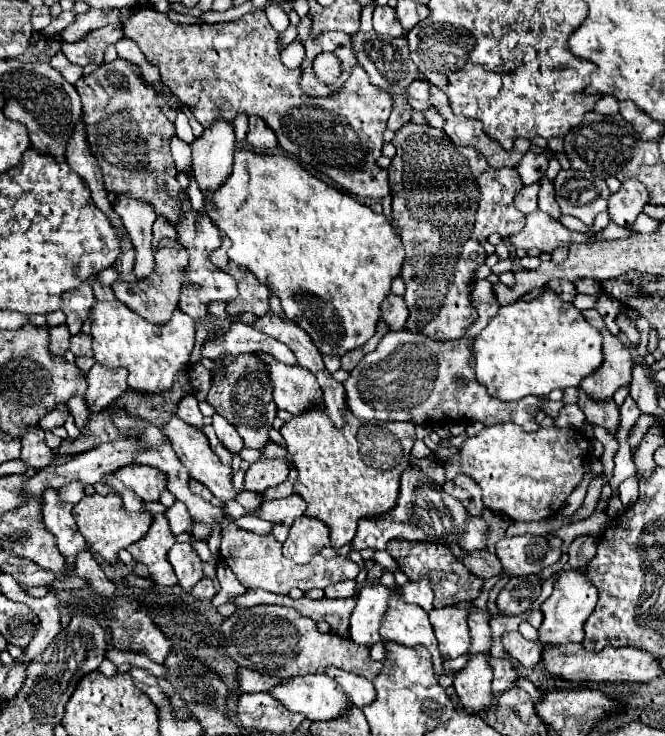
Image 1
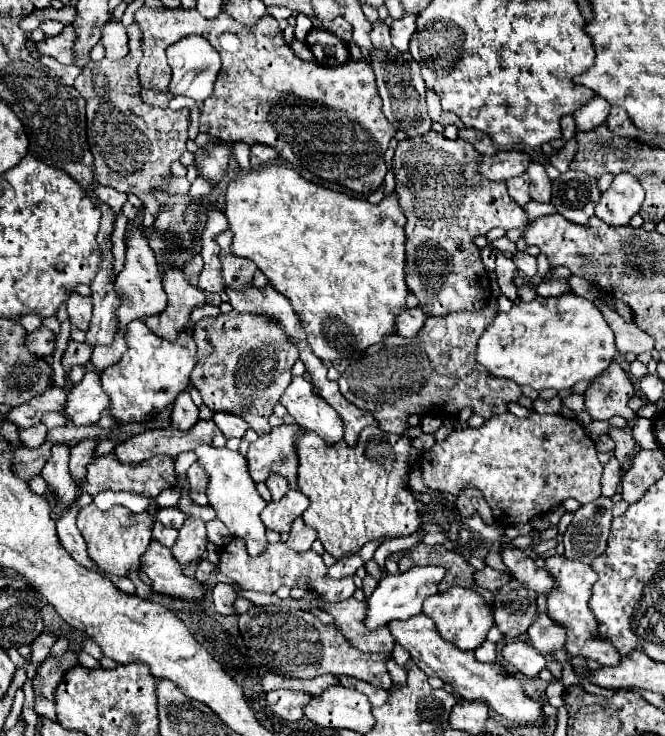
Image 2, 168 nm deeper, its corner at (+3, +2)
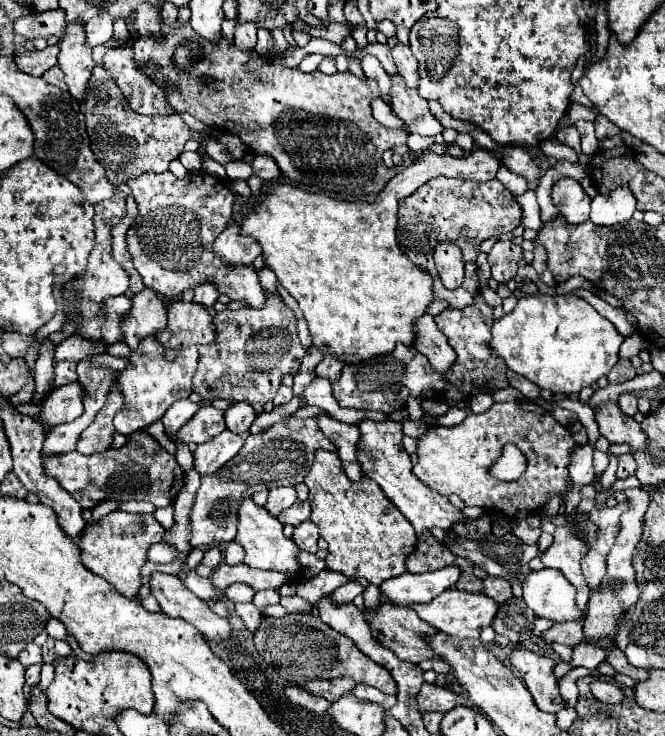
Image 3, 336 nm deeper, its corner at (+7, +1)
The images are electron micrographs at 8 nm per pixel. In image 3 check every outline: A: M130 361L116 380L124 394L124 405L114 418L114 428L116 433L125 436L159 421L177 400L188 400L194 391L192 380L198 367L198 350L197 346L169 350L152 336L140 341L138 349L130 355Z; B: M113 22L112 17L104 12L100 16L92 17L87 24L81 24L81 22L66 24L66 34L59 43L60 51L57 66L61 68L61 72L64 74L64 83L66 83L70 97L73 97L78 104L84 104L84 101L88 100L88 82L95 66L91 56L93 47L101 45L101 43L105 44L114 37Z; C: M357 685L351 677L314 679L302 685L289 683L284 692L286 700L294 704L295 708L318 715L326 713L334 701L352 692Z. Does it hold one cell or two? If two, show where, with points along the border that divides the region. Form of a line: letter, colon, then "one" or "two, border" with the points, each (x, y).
A: one
B: two, border (85, 24), (84, 43), (91, 50)
C: two, border (301, 686), (310, 692), (312, 691), (326, 698), (331, 703)

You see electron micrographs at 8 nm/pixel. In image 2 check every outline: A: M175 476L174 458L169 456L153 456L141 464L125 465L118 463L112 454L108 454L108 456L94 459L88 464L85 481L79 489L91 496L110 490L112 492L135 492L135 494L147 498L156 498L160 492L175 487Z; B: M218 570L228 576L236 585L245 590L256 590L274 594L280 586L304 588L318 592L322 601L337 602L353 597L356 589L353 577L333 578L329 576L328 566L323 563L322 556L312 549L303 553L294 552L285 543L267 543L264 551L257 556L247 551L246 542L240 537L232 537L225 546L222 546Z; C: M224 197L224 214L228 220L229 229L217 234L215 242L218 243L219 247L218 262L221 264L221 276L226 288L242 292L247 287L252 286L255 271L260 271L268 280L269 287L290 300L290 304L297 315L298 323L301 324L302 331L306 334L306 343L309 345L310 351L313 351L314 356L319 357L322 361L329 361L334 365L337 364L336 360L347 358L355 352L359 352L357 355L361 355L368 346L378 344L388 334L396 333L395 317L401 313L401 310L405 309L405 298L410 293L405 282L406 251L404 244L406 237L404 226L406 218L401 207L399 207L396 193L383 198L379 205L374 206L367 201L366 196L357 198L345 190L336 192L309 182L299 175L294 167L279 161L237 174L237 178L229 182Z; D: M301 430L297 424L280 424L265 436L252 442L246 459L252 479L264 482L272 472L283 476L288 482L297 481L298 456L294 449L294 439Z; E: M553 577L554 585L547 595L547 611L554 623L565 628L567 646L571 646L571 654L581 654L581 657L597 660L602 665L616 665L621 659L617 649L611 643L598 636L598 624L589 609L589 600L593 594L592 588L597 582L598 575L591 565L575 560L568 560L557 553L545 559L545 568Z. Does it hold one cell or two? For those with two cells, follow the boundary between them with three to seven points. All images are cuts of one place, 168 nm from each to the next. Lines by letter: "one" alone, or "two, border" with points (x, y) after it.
A: one
B: one
C: two, border (229, 229), (232, 234), (229, 250), (238, 257), (250, 259), (258, 270)
D: one
E: one

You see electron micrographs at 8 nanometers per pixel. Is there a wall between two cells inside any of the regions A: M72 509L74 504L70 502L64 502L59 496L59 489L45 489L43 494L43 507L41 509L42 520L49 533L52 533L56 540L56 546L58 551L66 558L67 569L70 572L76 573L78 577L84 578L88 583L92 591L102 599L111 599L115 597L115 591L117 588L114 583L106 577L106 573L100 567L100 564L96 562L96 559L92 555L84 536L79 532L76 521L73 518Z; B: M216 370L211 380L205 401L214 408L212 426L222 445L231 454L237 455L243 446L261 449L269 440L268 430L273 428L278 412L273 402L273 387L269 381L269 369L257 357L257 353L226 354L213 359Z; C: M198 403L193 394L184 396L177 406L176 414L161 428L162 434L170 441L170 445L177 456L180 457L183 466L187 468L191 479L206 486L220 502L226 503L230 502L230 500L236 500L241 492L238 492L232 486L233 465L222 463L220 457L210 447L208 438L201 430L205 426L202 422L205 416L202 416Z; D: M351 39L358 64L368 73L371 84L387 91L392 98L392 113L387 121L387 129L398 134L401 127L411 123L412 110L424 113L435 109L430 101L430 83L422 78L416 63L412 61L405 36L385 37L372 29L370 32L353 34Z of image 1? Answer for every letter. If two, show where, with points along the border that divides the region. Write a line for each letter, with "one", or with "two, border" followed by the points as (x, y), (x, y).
A: two, border (87, 549), (83, 549), (75, 557), (73, 571)
B: two, border (215, 414), (219, 413), (222, 415), (235, 428), (244, 445)
C: two, border (175, 414), (190, 425), (200, 429)
D: two, border (421, 78), (417, 78), (406, 89), (407, 101), (414, 108)

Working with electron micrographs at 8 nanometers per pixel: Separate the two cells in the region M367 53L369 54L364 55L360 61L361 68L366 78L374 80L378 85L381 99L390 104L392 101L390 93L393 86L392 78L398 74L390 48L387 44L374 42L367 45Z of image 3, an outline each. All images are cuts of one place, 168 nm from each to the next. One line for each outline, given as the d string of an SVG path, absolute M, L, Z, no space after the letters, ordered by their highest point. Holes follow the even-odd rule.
M378 42L370 43L367 45L367 53L377 58L381 62L382 69L392 78L395 78L398 74L398 69L387 44L382 45Z
M369 54L364 55L362 58L360 65L366 78L374 80L378 85L381 99L390 104L392 101L392 94L390 93L393 86L392 77L382 69L381 62L377 58Z

